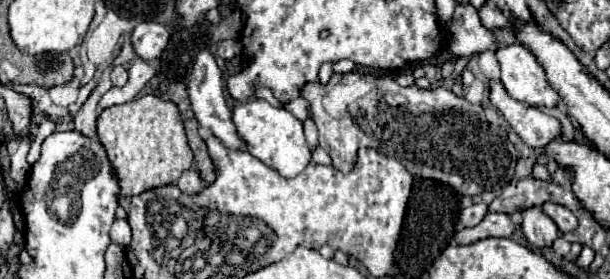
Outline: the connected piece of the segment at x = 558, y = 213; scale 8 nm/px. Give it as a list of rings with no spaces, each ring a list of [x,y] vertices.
[[[545,202],[545,204],[541,206],[541,210],[559,226],[561,232],[571,232],[571,230],[577,228],[577,218],[575,218],[575,214],[573,214],[569,208],[565,208],[565,206],[561,206],[561,204]]]

